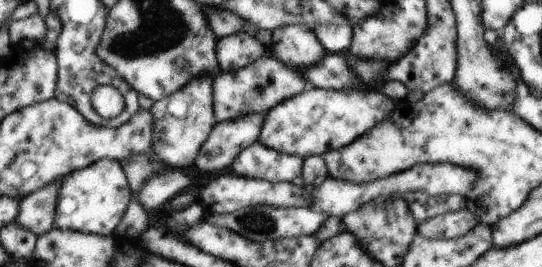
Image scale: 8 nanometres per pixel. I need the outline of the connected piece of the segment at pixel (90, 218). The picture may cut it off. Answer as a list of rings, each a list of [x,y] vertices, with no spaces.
[[[102,159],[65,177],[57,208],[57,227],[88,234],[116,236],[136,194],[124,165],[120,160]]]

